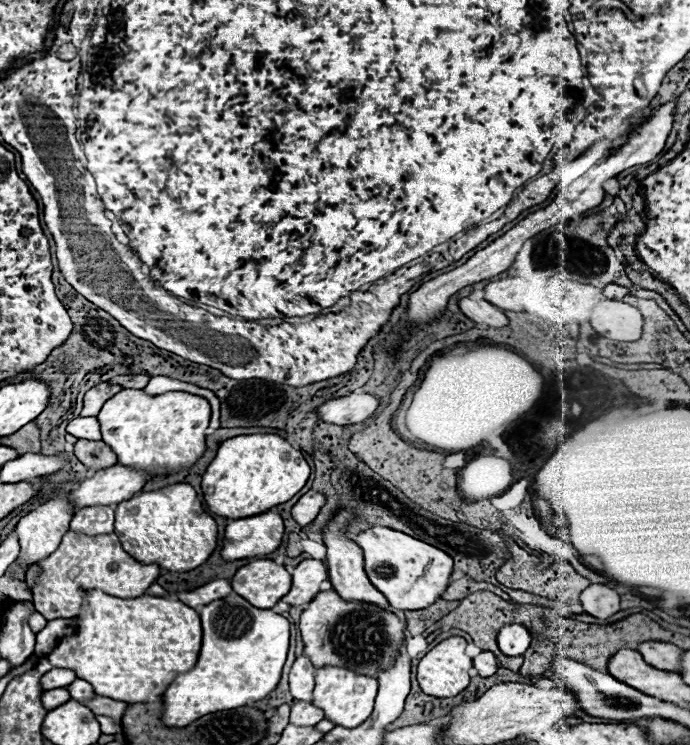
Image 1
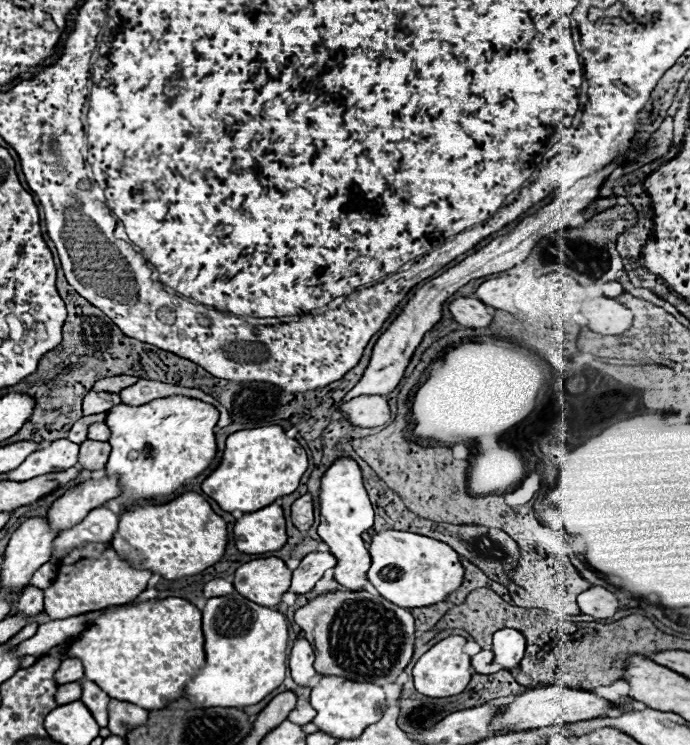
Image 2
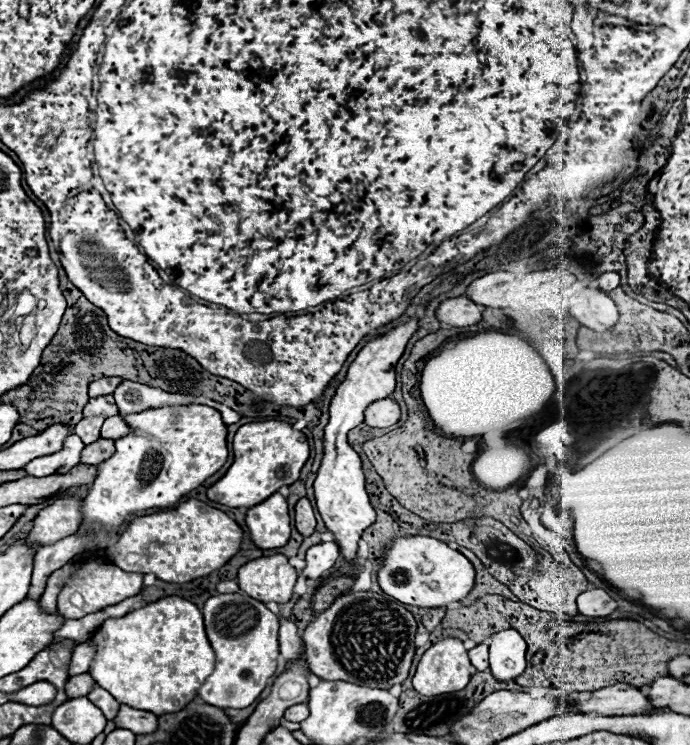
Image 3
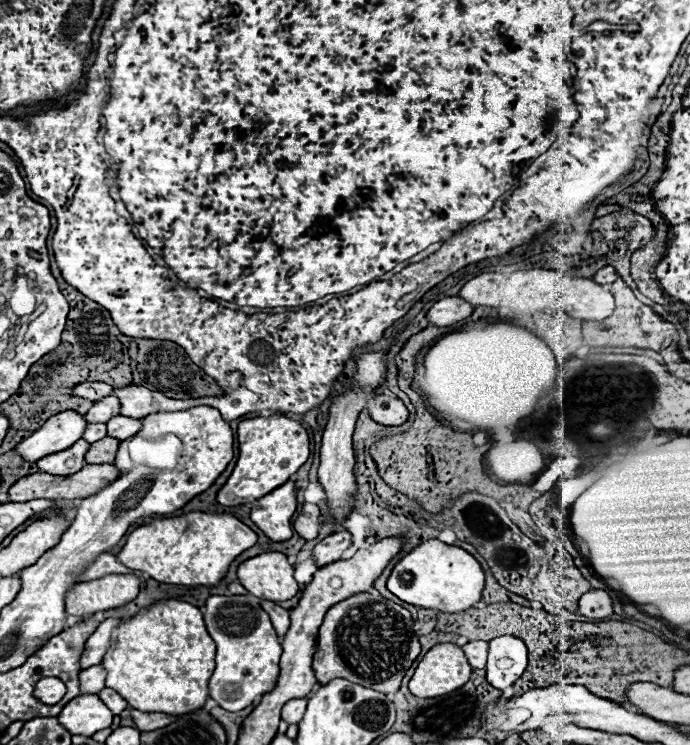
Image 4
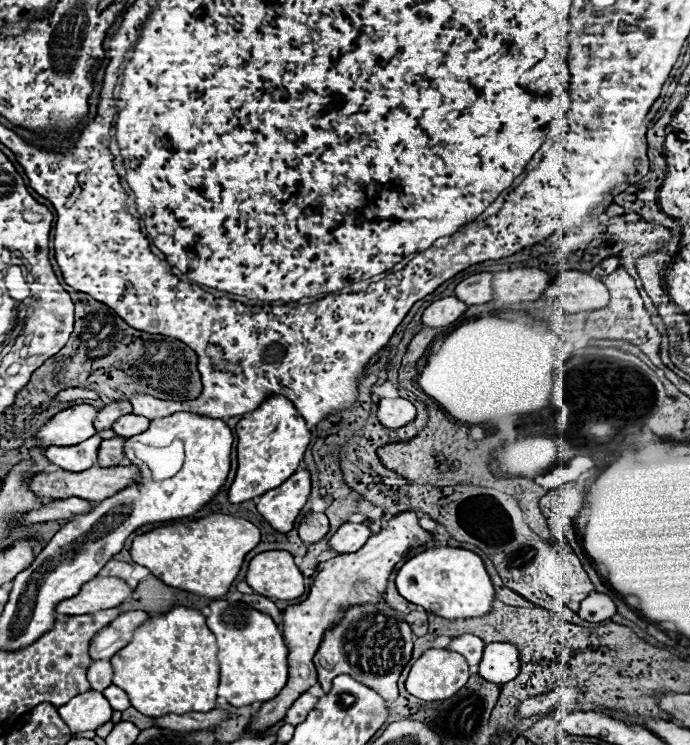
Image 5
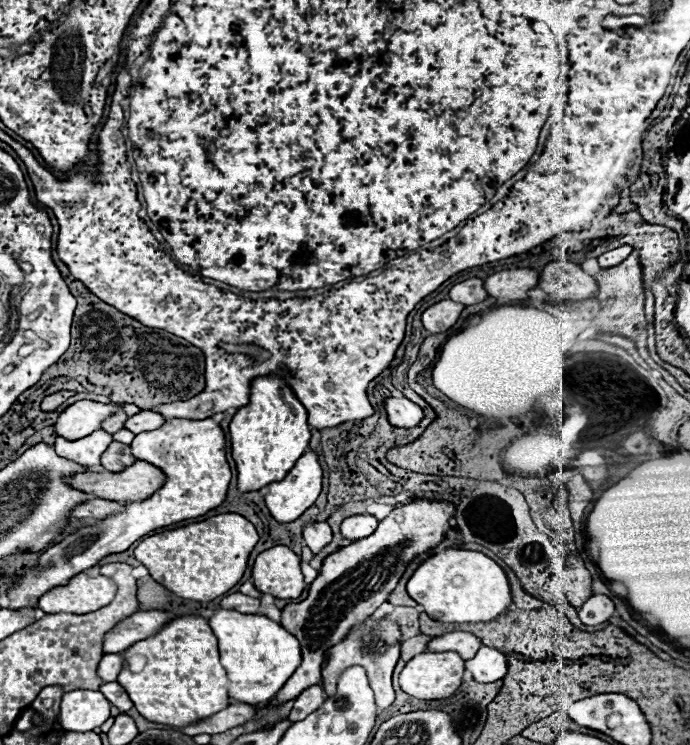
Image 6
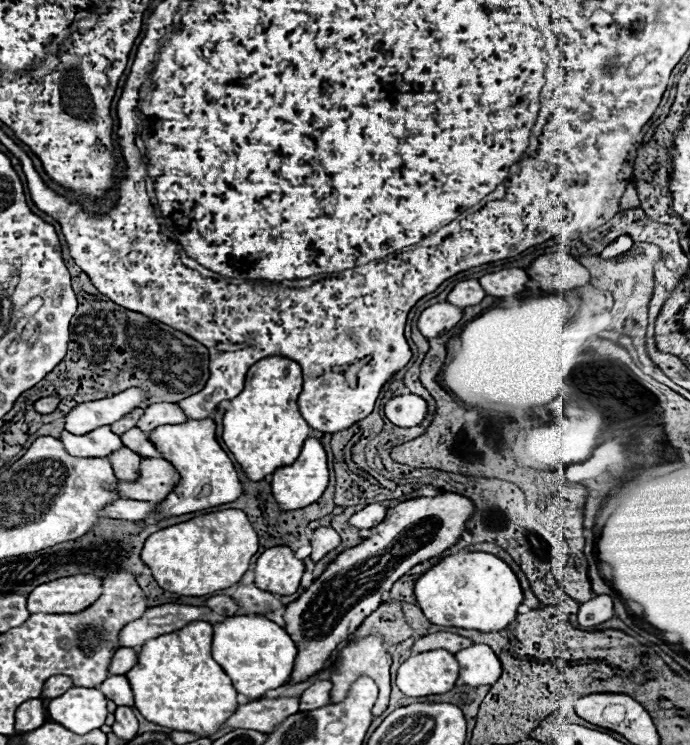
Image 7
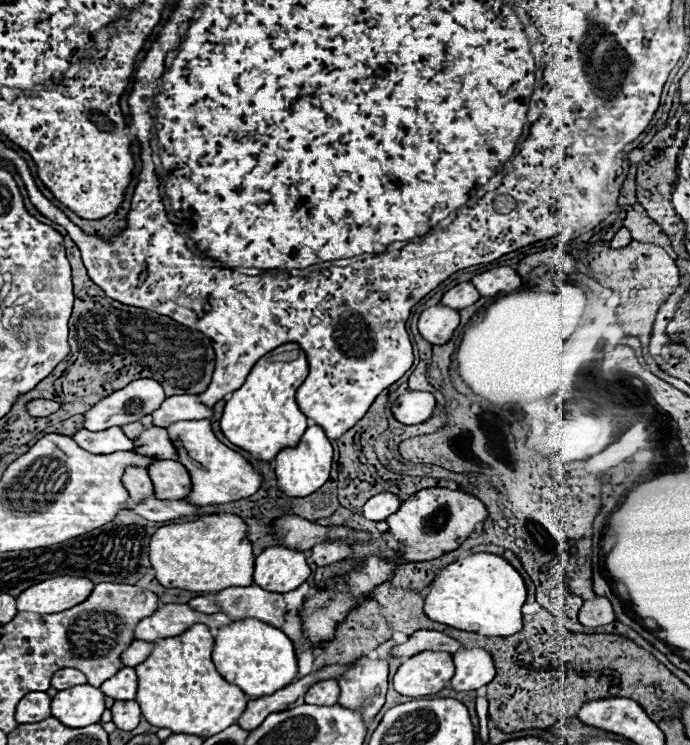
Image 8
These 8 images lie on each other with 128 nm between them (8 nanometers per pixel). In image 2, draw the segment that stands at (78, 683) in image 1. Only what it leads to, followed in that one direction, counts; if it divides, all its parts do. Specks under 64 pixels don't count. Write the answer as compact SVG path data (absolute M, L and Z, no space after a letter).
M80 680L82 686L82 696L80 702L92 712L92 716L96 718L96 722L106 728L108 726L108 712L106 712L106 704L108 704L108 694L104 694L94 682L88 680Z

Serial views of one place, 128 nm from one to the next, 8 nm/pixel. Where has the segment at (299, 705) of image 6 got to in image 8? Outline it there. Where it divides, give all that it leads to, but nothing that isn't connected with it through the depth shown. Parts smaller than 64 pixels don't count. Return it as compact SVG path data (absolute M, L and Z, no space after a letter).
M322 680L316 682L308 692L306 692L306 704L324 704L332 706L338 702L338 684L334 680Z

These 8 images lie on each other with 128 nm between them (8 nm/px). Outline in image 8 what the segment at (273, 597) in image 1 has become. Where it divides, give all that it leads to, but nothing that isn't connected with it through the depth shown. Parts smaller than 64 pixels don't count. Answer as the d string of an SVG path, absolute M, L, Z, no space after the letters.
M284 546L266 548L254 562L254 584L268 592L292 592L310 576L304 554Z

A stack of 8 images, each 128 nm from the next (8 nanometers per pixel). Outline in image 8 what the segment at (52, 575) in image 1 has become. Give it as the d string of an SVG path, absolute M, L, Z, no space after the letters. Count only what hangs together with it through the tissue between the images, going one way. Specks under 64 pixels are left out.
M56 576L24 590L24 594L18 596L18 610L36 614L58 614L60 610L82 604L92 594L92 590L94 584L88 578Z

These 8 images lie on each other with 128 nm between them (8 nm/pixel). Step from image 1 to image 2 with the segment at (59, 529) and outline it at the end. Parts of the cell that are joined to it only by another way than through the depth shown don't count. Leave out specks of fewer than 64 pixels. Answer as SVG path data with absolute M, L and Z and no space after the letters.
M32 516L32 518L26 518L18 528L16 532L12 534L10 542L8 542L8 548L6 548L6 558L4 558L4 564L2 564L2 586L8 588L8 590L16 590L16 588L24 588L32 576L34 570L38 570L42 564L46 564L52 556L52 550L54 550L54 538L58 536L60 532L54 530L50 524L48 524L48 518L46 516Z

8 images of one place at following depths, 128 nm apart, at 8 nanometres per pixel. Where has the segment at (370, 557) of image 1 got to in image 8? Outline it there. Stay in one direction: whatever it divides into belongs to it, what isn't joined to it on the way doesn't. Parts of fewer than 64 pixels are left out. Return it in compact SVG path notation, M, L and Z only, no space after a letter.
M470 554L438 570L424 592L424 612L430 620L476 632L482 636L508 636L522 628L526 586L522 576L496 554Z

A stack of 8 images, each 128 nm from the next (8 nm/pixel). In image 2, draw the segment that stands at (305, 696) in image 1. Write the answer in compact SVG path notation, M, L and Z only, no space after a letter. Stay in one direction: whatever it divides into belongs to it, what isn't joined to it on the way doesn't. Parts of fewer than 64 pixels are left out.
M296 638L292 650L290 650L290 660L288 660L288 666L290 666L290 674L292 674L292 680L302 686L302 688L308 688L310 686L310 678L316 676L316 670L312 668L314 664L314 652L312 652L312 646L308 644L306 638Z

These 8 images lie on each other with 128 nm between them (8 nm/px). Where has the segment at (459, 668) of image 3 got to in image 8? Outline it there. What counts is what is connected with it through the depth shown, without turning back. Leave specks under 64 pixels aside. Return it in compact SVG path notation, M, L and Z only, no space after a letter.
M428 650L404 660L404 664L398 668L394 676L394 688L402 696L428 696L446 688L452 676L452 654Z

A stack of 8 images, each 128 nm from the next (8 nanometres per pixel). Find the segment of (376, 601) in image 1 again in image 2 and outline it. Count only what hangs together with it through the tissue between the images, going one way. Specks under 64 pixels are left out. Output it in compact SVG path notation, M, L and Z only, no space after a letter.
M340 458L334 462L332 468L322 478L320 488L320 526L318 534L328 544L330 552L336 558L334 566L334 580L348 588L350 592L364 590L366 572L370 568L370 556L362 542L362 532L374 524L374 510L368 502L368 494L362 484L360 468L350 458Z

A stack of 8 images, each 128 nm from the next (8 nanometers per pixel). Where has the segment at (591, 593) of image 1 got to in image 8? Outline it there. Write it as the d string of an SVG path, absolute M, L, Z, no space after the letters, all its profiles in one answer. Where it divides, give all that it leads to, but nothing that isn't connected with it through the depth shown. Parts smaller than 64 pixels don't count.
M596 596L594 600L586 600L578 612L578 620L584 626L596 628L596 626L604 626L614 622L614 610L608 598L604 596Z

